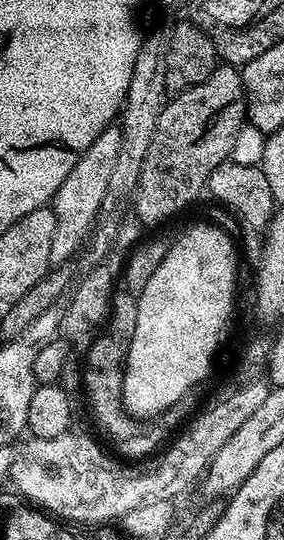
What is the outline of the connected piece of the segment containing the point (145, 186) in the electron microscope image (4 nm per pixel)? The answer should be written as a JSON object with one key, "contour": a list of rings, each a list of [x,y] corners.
{"contour":[[[218,65],[198,85],[173,94],[161,109],[141,167],[134,196],[134,215],[144,223],[164,223],[205,194],[210,173],[233,158],[240,126],[246,123],[246,100],[235,66]]]}

